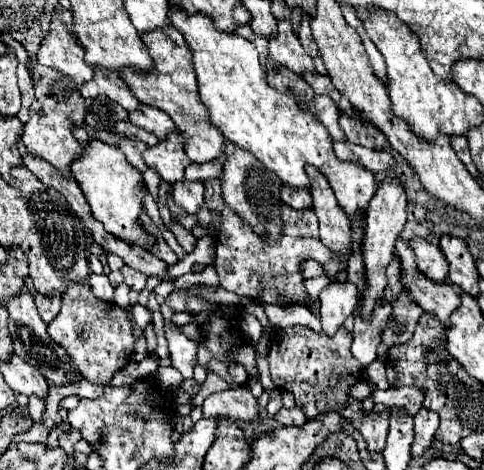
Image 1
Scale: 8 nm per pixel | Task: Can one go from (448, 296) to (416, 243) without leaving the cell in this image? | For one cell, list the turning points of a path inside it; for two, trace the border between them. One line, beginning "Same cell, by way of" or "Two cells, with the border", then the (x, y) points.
Two cells, with the border (408, 242), (408, 245), (415, 253), (418, 271), (421, 271), (430, 281), (441, 283)

